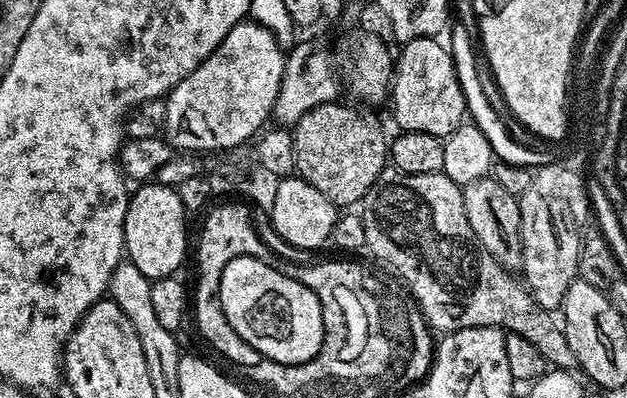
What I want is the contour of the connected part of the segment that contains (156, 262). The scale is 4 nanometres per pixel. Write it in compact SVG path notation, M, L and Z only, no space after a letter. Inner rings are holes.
M156 181L144 182L130 192L125 213L123 245L126 258L152 281L170 279L187 255L188 212L183 210L178 190Z

